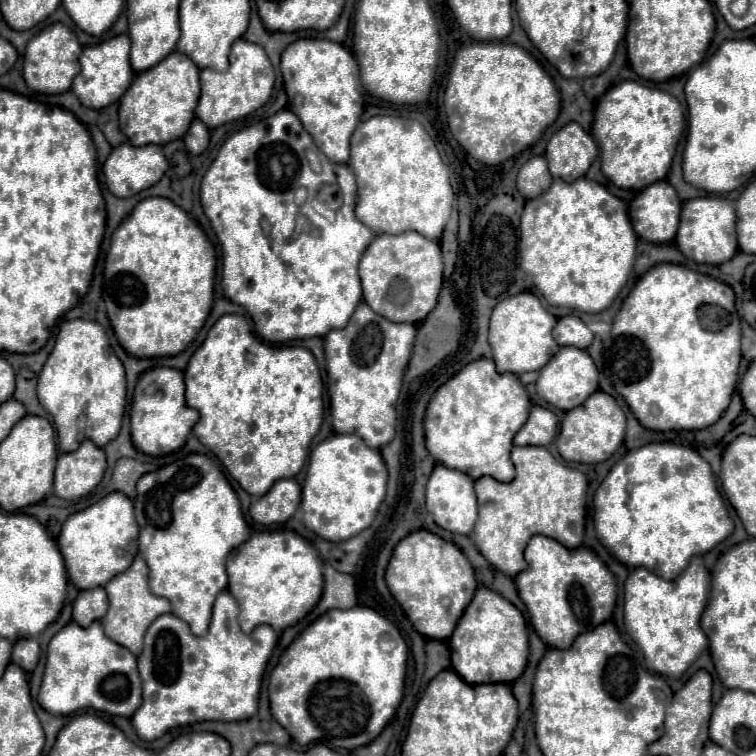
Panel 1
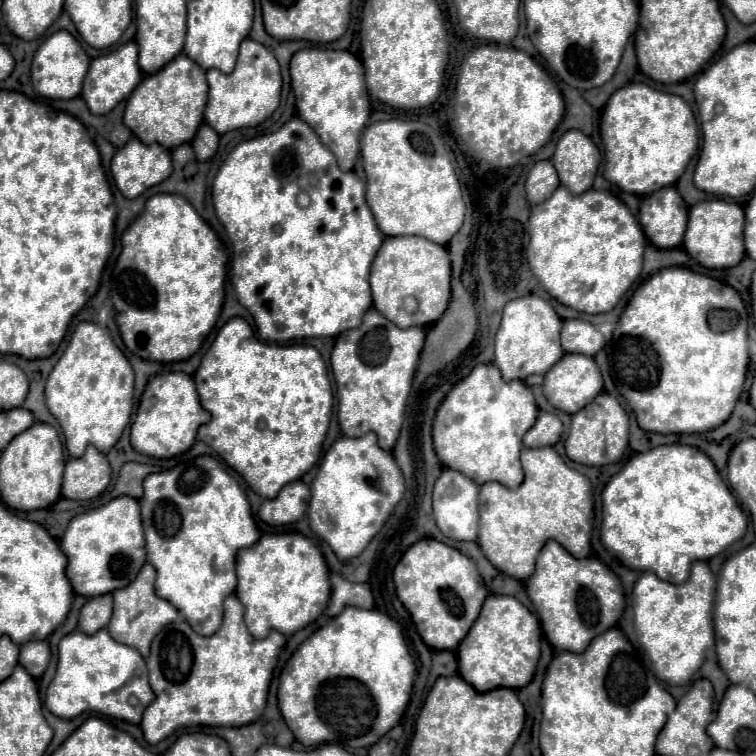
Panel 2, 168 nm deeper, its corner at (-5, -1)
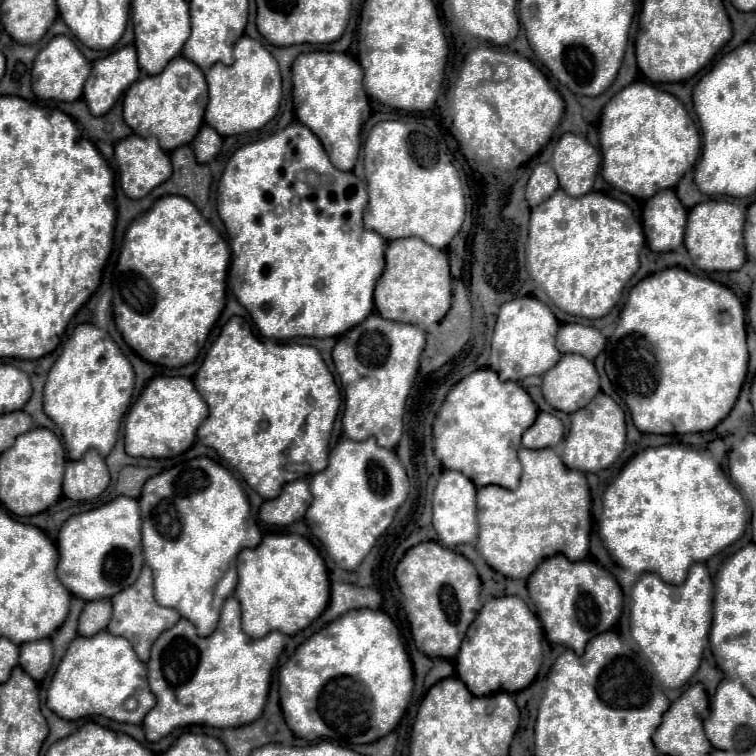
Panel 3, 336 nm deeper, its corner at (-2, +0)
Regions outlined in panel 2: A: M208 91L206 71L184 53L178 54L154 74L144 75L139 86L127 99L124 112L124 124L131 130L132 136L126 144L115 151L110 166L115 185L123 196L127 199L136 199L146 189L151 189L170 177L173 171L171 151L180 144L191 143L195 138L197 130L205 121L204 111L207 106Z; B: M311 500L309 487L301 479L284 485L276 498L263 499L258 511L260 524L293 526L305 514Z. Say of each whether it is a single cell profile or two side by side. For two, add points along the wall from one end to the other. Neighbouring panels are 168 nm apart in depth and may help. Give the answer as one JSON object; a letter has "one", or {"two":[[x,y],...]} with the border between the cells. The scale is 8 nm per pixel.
{"A":{"two":[[132,136],[137,137],[146,144],[159,143],[170,151]]},"B":"one"}

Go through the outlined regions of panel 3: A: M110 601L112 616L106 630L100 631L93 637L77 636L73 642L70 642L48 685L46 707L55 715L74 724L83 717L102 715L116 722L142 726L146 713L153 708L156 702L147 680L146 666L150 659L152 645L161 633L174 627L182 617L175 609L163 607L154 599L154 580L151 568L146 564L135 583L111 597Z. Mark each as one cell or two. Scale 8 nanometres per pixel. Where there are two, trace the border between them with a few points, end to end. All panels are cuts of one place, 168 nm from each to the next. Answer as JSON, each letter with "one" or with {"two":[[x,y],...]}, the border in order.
{"A":{"two":[[106,630],[112,634],[122,636],[132,646],[138,658],[145,663]]}}

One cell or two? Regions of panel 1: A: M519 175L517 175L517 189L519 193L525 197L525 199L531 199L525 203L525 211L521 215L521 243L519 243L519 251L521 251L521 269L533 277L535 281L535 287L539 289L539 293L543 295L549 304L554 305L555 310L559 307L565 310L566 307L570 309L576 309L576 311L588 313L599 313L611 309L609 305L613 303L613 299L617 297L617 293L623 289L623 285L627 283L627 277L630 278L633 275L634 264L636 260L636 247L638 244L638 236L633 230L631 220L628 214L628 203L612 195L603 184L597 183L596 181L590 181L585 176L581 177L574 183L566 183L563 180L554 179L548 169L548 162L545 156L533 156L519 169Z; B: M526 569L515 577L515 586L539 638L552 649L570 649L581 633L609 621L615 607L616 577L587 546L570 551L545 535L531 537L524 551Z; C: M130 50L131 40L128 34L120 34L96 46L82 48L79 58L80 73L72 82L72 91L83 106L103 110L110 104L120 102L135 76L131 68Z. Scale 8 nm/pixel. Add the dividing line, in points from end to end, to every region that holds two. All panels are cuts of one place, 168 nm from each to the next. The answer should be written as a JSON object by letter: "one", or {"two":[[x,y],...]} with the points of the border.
{"A":{"two":[[554,180],[544,192],[531,199]]},"B":"one","C":"one"}

